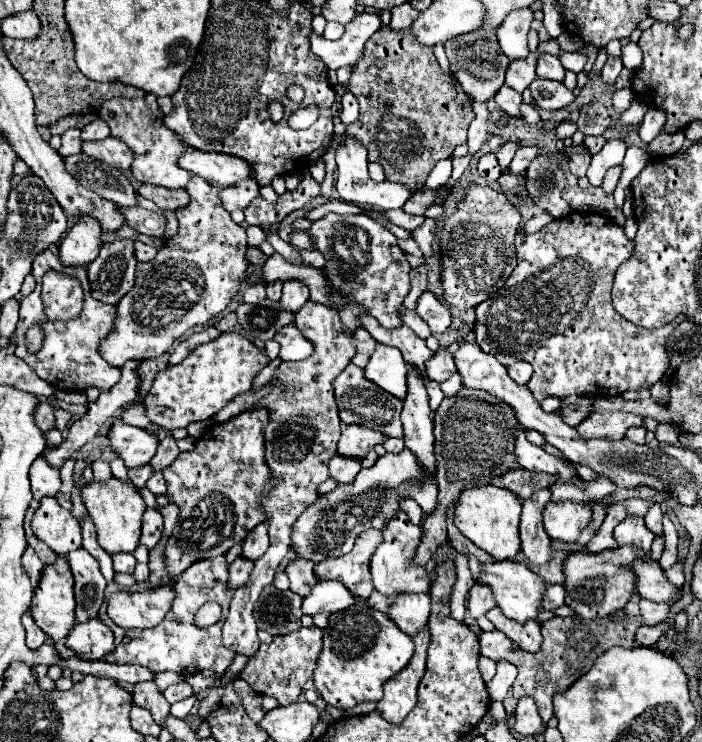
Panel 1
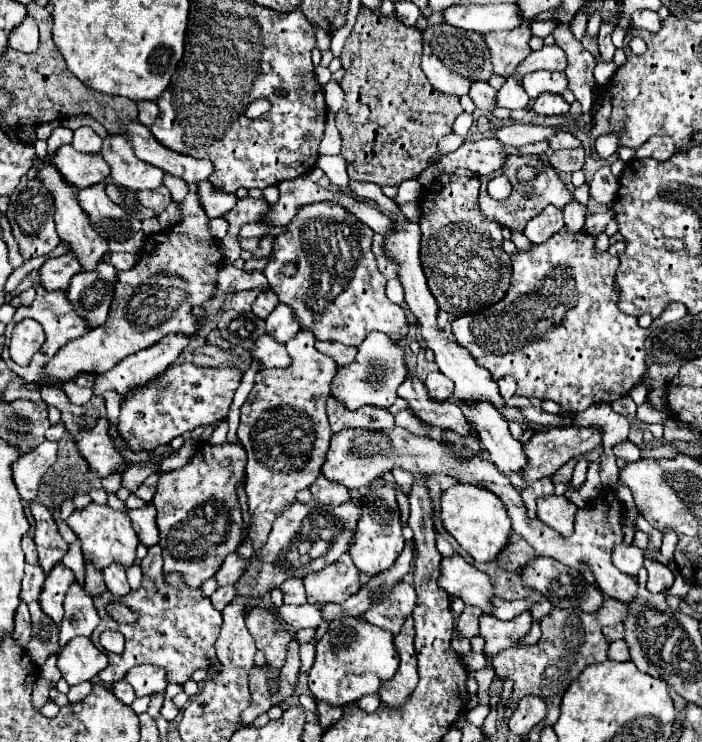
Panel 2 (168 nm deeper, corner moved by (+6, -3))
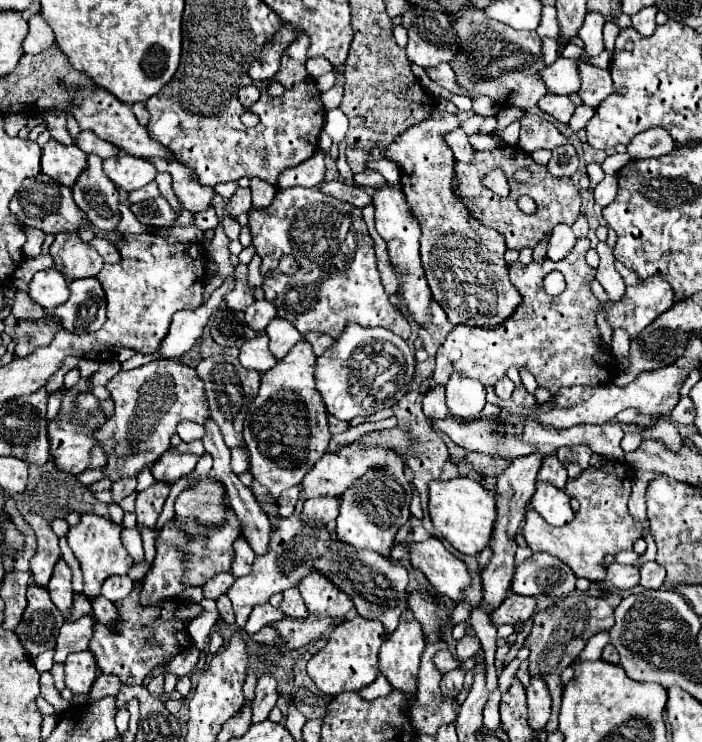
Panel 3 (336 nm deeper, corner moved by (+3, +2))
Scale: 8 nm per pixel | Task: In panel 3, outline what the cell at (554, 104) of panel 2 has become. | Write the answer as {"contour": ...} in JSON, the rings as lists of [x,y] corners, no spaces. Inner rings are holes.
{"contour":[[[546,94],[540,102],[538,102],[538,108],[550,116],[554,116],[558,122],[562,124],[568,124],[568,120],[572,118],[574,114],[574,104],[568,96],[558,96],[558,94]]]}

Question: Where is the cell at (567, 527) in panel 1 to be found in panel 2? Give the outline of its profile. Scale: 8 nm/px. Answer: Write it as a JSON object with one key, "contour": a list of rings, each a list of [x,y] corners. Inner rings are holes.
{"contour":[[[551,495],[537,499],[537,517],[563,537],[569,537],[573,533],[573,521],[577,509],[579,507],[571,503],[567,497]]]}

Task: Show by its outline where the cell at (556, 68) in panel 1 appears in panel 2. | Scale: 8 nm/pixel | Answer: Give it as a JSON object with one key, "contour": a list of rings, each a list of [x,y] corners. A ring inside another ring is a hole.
{"contour":[[[535,71],[525,75],[523,87],[531,99],[541,93],[563,93],[567,87],[567,75],[557,71]]]}

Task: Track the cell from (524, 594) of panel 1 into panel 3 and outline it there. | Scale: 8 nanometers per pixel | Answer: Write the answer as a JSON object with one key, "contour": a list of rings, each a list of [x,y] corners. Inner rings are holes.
{"contour":[[[428,538],[420,544],[410,542],[408,552],[412,568],[420,570],[438,594],[452,600],[462,598],[464,588],[470,586],[470,574],[466,564],[454,558],[438,538]]]}

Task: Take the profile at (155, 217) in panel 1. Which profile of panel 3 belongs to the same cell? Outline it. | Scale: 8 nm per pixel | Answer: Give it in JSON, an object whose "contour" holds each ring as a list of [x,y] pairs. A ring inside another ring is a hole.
{"contour":[[[86,156],[86,170],[72,186],[74,202],[88,214],[94,228],[116,230],[120,222],[118,190],[102,170],[100,156]]]}

